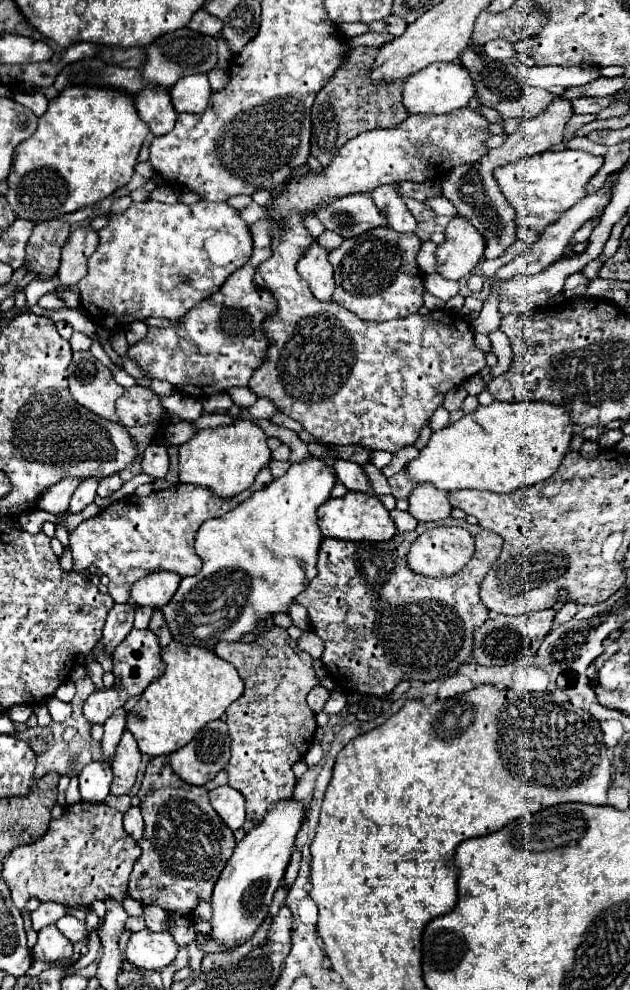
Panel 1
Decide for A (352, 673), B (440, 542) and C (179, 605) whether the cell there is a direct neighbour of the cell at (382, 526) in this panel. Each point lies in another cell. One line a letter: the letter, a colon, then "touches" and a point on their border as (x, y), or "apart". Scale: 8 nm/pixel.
A: touches (359, 541)
B: apart
C: touches (317, 517)

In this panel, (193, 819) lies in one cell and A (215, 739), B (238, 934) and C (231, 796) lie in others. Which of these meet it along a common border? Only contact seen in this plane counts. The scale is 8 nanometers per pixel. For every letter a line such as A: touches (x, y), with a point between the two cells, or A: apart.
A: touches (179, 776)
B: touches (220, 872)
C: touches (217, 814)

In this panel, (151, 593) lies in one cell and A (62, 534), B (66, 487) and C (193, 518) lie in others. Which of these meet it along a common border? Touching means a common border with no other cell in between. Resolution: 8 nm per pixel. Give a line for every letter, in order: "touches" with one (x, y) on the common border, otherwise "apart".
A: apart
B: apart
C: touches (134, 582)

